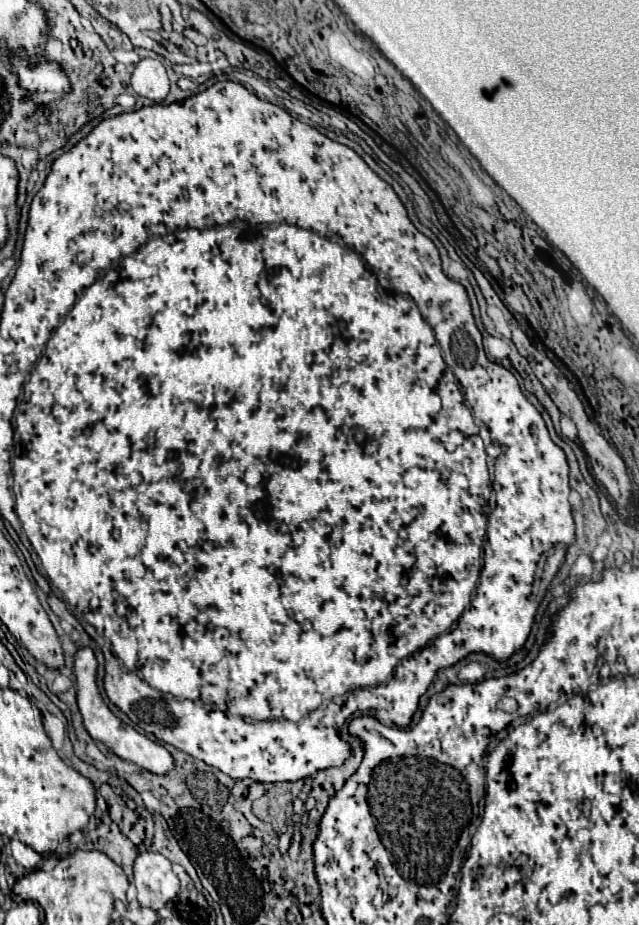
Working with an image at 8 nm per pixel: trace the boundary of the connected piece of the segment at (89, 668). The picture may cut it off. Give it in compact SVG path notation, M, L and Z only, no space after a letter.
M90 647L78 649L76 661L74 661L74 673L76 673L76 681L78 681L78 707L80 707L80 713L82 713L82 719L84 719L84 727L88 729L90 737L100 741L100 743L104 743L110 753L118 755L124 761L132 761L132 763L144 767L150 773L156 773L156 775L170 773L174 769L174 757L166 751L166 747L156 743L156 741L150 741L144 735L140 735L130 725L124 725L108 709L108 705L104 703L104 699L102 699L102 695L98 691L98 685L96 685L96 669L98 669L98 661L96 661L92 649Z

